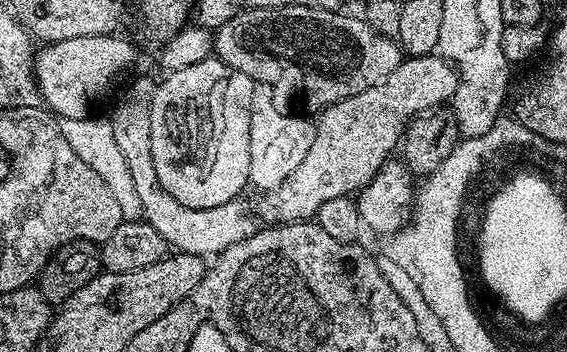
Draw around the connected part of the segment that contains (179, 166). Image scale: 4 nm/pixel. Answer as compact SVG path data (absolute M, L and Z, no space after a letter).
M207 58L192 66L184 66L184 70L171 72L165 78L167 80L163 84L159 83L155 87L152 110L150 111L152 118L152 166L156 166L156 178L160 182L160 186L165 192L172 194L172 198L176 198L176 202L189 208L224 206L224 202L239 199L243 195L242 187L247 187L250 184L250 171L248 170L248 162L250 161L250 109L252 107L250 91L256 88L255 80L217 58Z

